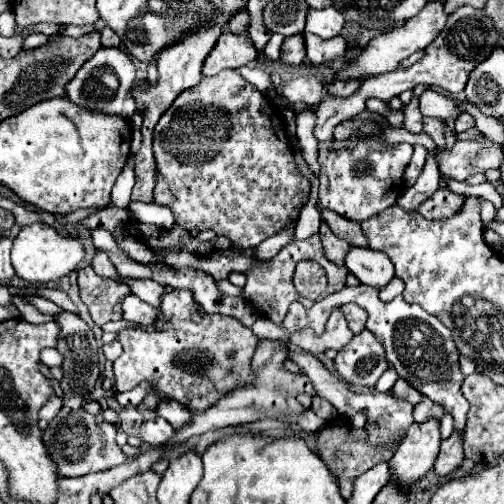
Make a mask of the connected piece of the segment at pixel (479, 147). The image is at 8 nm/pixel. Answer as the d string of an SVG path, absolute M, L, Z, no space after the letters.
M488 138L474 142L456 140L456 144L450 150L436 150L436 160L442 178L452 178L462 182L476 172L500 168L502 148L490 142Z

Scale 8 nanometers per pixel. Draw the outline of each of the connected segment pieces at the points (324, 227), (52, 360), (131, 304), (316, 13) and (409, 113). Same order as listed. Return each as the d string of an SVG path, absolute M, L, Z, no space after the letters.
M326 222L320 224L320 238L322 238L322 244L324 244L324 252L326 252L326 258L330 262L334 262L336 266L344 266L344 258L348 254L348 248L350 244L336 238L330 230L330 226Z
M46 348L46 350L42 352L42 362L44 362L48 368L60 366L62 360L64 360L64 356L62 356L58 350L54 350L54 348Z
M130 294L122 300L122 310L124 310L124 320L130 320L134 324L144 324L150 326L158 320L158 310L152 308L150 304L142 302L138 296Z
M332 6L322 8L322 10L308 10L306 32L312 32L312 34L328 40L338 36L340 30L342 30L342 26L344 26L344 18Z
M412 96L412 100L408 104L404 104L402 114L404 114L404 128L412 134L420 134L422 128L420 128L420 110L418 110L418 98L416 96Z

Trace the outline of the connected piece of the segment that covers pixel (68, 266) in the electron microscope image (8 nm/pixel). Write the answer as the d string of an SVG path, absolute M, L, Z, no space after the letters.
M46 224L24 226L14 238L14 246L12 246L12 266L16 270L16 276L30 284L36 282L46 284L52 280L60 280L78 266L82 256L84 256L84 246L80 244L78 238L60 236L52 226Z

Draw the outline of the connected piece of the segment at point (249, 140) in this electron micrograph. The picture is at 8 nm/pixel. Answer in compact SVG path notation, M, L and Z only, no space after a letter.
M224 70L224 72L216 74L214 78L202 78L194 88L184 90L174 100L174 104L162 114L160 122L156 124L156 130L154 130L154 156L156 156L156 172L158 172L154 202L168 206L174 212L176 224L180 224L182 228L186 228L186 230L194 230L194 228L198 228L198 230L214 230L218 236L226 236L232 244L242 246L242 248L256 248L262 240L274 236L280 228L286 226L286 222L290 218L298 216L300 206L308 200L308 194L310 194L310 182L298 170L298 166L294 162L294 150L292 150L290 138L286 134L280 110L272 104L272 100L262 96L250 82L246 82L236 70Z

